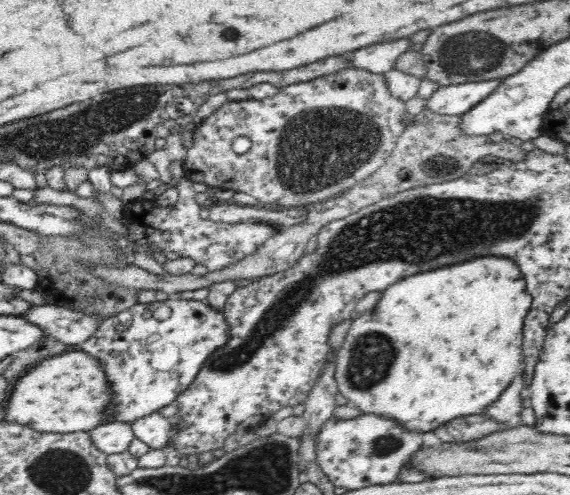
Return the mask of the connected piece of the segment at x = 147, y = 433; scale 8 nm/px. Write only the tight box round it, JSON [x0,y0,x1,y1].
[130,412,177,451]

